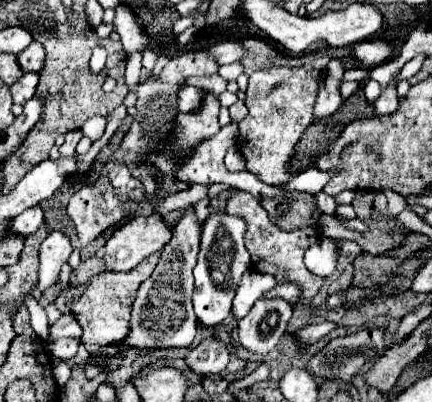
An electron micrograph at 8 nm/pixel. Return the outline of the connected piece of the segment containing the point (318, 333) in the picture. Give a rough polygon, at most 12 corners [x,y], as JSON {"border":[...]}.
{"border":[[331,321],[311,323],[295,335],[303,345],[315,343],[333,331]]}

